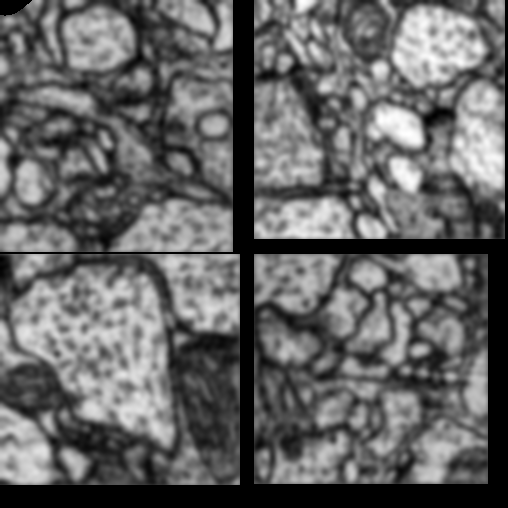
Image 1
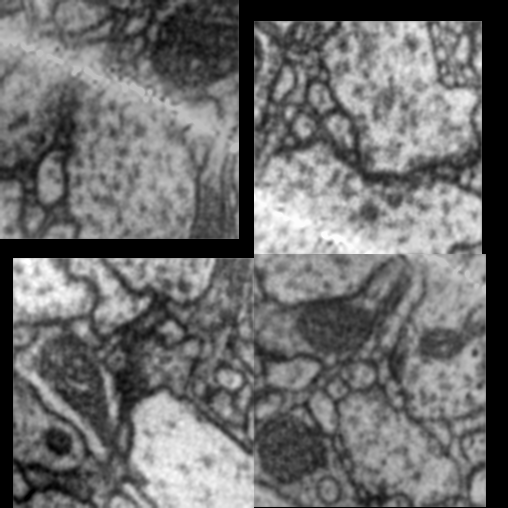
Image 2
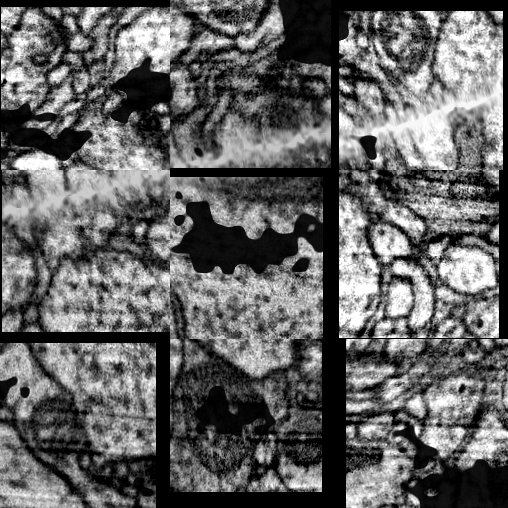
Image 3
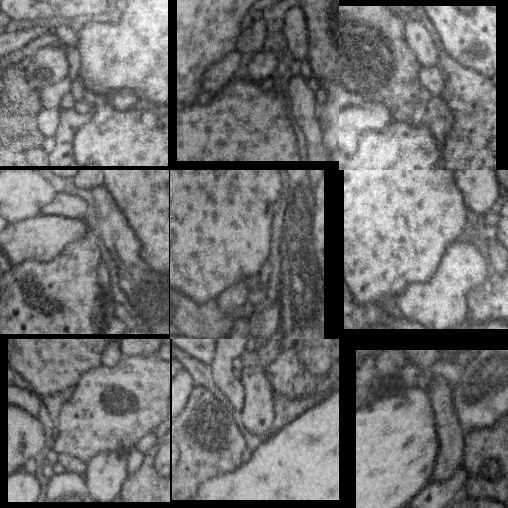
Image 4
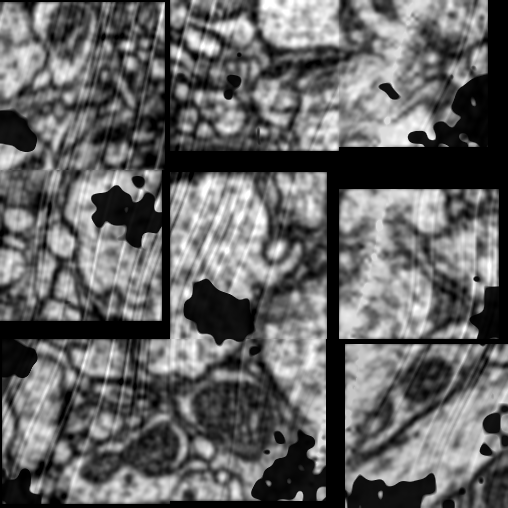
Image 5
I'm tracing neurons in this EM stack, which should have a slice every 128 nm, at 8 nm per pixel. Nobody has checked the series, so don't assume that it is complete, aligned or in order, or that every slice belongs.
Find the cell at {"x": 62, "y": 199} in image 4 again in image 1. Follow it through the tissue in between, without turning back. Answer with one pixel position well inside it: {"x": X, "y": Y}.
{"x": 366, "y": 275}

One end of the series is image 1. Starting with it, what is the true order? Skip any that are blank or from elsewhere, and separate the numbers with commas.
1, 3, 5, 4, 2

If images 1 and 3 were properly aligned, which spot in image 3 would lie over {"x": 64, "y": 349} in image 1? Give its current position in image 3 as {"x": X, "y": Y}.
{"x": 88, "y": 374}

